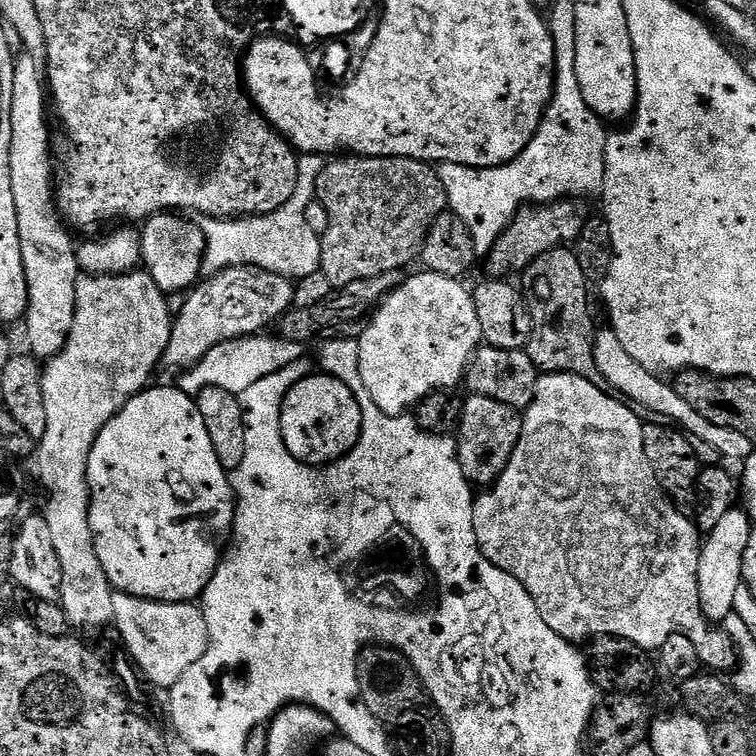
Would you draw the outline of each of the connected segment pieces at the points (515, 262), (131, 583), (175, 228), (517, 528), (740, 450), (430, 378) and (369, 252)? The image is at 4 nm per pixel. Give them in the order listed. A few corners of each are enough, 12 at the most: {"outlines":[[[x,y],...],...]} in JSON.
{"outlines":[[[583,199],[521,207],[486,253],[487,275],[523,273],[575,245]],[[149,386],[90,450],[119,591],[203,597],[236,519],[191,395]],[[180,214],[143,221],[142,264],[165,294],[204,272],[204,230]],[[537,379],[474,500],[481,554],[564,640],[705,669],[702,533],[595,379]],[[597,331],[595,375],[613,393],[743,462],[754,441],[702,418],[675,386]],[[420,270],[384,297],[358,366],[387,416],[465,379],[469,286]],[[344,154],[315,199],[333,289],[407,269],[448,208],[431,163]]]}

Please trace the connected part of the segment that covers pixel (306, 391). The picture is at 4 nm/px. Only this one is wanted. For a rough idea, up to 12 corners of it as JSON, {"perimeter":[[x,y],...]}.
{"perimeter":[[313,374],[285,395],[286,450],[323,466],[358,442],[346,382]]}

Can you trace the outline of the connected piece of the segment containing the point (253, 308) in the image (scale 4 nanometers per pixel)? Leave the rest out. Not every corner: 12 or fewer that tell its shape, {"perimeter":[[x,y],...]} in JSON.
{"perimeter":[[243,264],[201,279],[175,313],[165,369],[263,333],[294,284]]}

